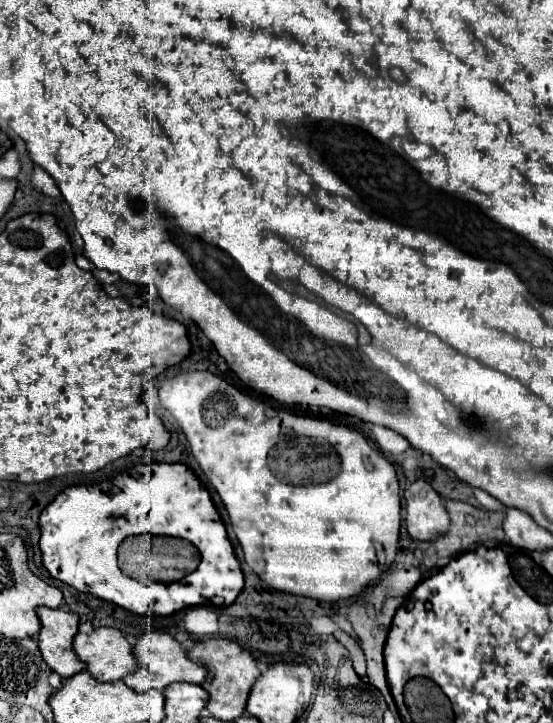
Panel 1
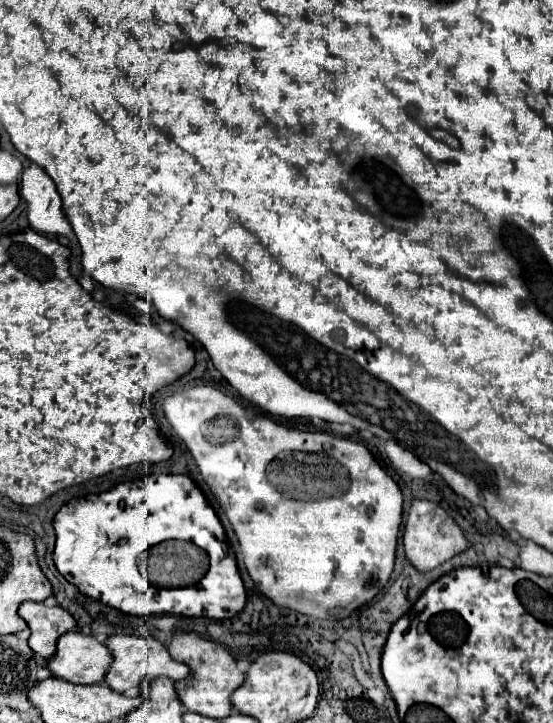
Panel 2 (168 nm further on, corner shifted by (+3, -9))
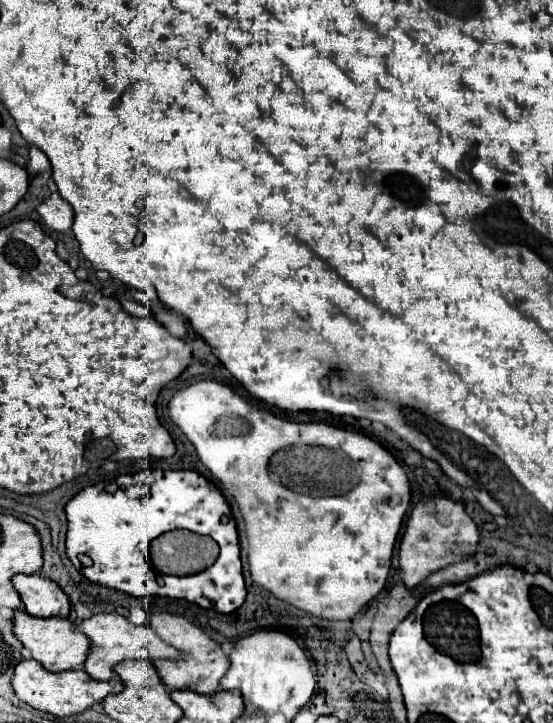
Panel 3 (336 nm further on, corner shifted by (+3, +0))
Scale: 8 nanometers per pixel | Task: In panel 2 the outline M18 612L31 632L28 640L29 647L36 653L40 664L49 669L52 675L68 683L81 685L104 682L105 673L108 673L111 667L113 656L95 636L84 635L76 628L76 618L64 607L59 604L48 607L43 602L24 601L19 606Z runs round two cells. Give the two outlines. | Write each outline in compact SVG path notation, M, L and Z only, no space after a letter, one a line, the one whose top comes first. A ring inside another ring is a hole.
M24 601L18 612L30 629L28 644L39 661L52 657L57 639L76 628L76 618L59 604L48 607L43 602Z
M75 628L73 631L63 633L62 637L57 639L56 653L48 660L40 661L40 664L49 669L52 675L63 679L63 681L92 685L104 682L105 673L108 673L111 662L113 662L113 656L104 644L97 641L95 636L91 634L84 635L80 629Z

